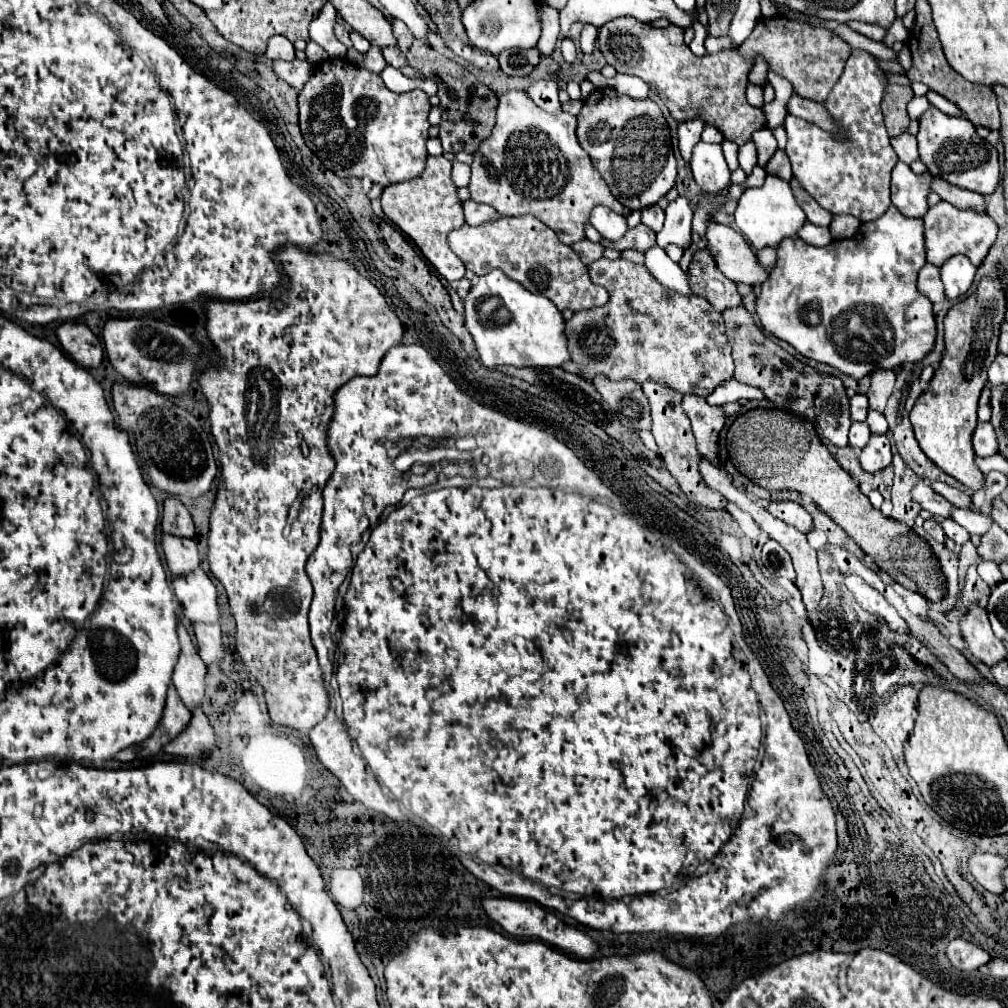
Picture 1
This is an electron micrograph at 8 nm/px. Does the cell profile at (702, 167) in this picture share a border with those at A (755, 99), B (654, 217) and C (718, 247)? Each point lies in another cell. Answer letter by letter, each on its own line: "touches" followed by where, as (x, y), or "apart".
A: apart
B: apart
C: apart

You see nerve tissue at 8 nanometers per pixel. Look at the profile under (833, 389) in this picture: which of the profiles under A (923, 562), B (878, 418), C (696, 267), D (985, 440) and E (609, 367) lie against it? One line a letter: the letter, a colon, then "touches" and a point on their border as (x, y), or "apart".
A: touches (799, 415)
B: apart
C: touches (731, 307)
D: apart
E: touches (729, 343)

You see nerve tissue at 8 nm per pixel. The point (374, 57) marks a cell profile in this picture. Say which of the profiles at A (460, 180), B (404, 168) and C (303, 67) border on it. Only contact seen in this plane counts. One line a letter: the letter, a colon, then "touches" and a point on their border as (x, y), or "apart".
A: apart
B: touches (361, 66)
C: apart

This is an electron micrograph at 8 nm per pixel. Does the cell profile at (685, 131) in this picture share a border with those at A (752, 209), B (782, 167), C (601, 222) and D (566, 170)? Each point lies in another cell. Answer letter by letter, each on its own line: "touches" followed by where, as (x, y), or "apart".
A: apart
B: apart
C: apart
D: apart

